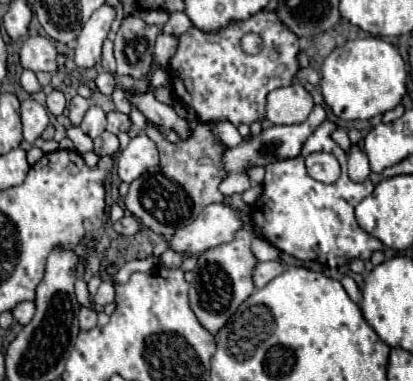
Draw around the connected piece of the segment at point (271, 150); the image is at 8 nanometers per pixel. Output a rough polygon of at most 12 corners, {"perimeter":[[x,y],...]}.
{"perimeter":[[325,110],[295,126],[263,128],[225,148],[225,198],[251,188],[247,170],[301,154]]}

